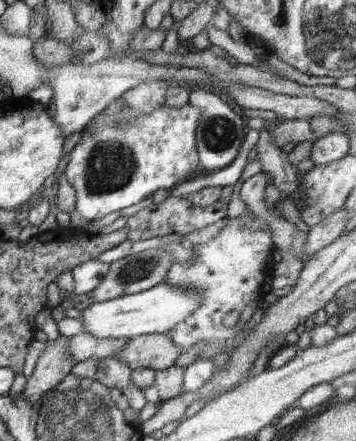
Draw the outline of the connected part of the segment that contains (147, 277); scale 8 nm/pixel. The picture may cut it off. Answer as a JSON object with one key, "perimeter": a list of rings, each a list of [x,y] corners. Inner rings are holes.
{"perimeter":[[[150,248],[133,253],[110,264],[102,283],[93,289],[88,303],[103,302],[123,295],[146,291],[165,281],[172,267],[173,257],[168,250]]]}

